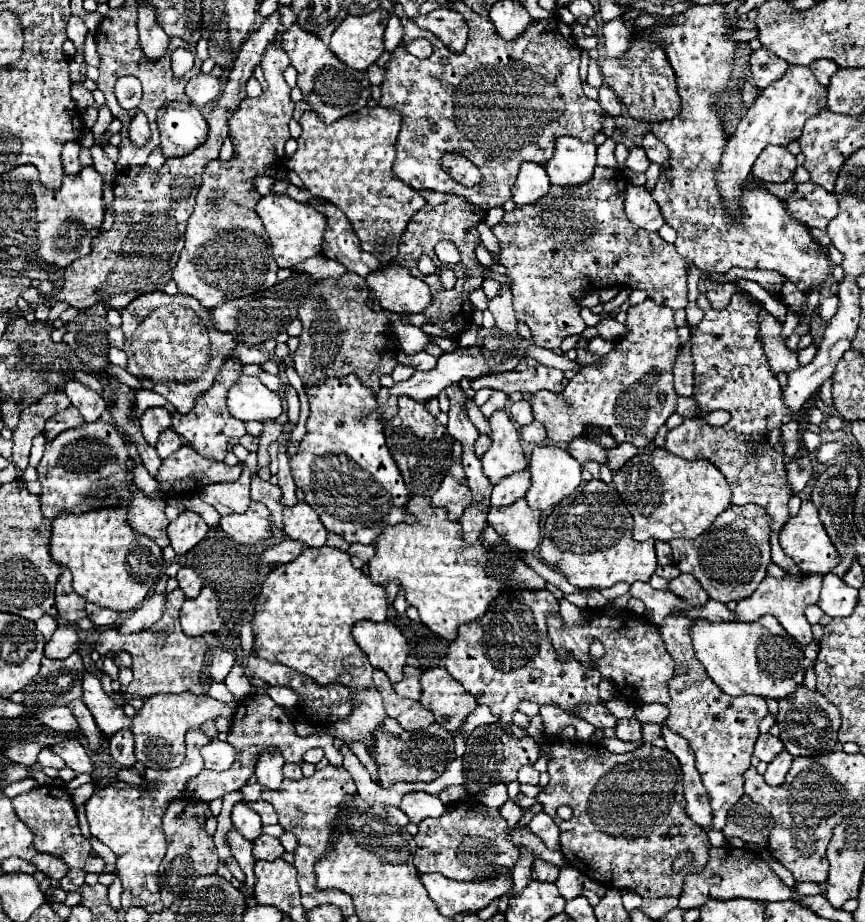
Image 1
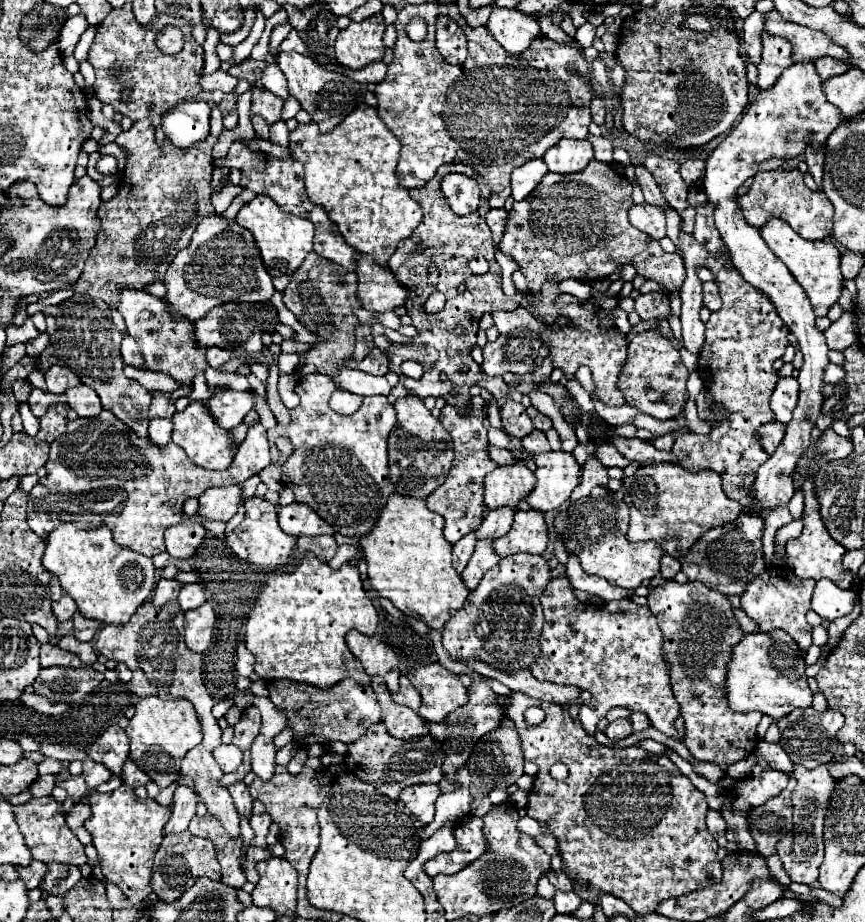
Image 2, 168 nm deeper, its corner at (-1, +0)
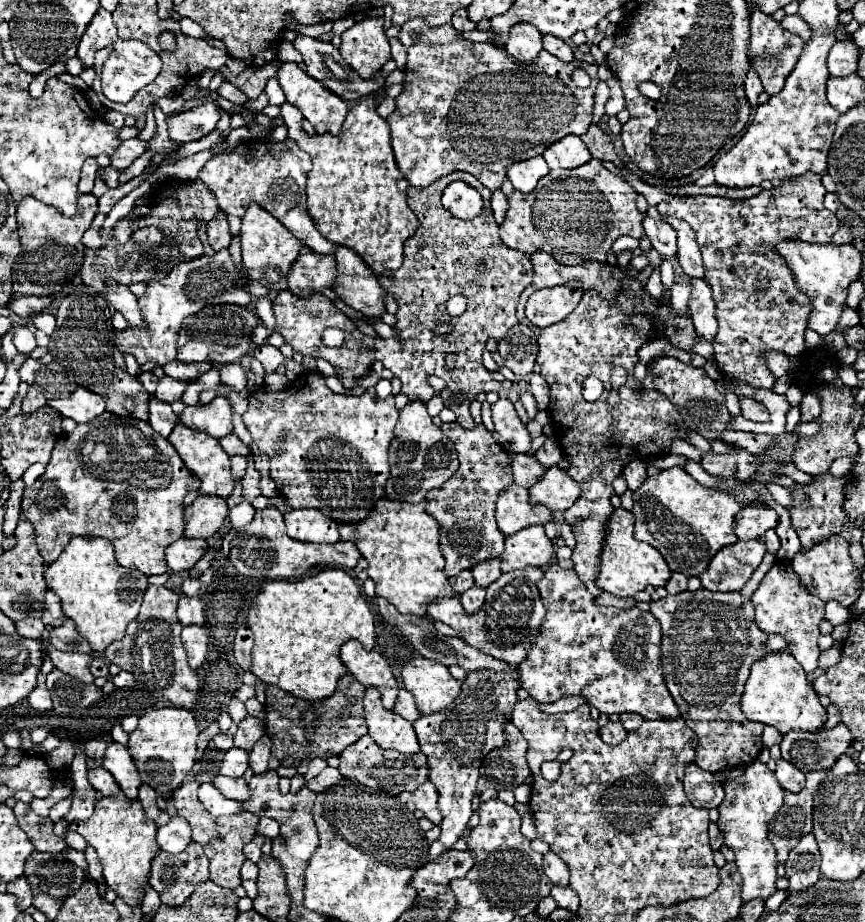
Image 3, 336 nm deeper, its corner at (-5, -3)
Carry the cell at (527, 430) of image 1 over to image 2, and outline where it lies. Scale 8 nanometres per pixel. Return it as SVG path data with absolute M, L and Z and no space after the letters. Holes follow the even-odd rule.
M532 430L532 434L528 438L522 438L522 446L530 452L530 454L542 454L542 452L550 452L550 444L546 440L546 434L542 430Z

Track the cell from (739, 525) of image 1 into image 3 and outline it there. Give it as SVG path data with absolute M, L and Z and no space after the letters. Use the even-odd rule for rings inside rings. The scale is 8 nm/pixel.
M758 539L738 541L720 549L708 569L700 575L702 587L708 591L740 591L762 563L766 545Z

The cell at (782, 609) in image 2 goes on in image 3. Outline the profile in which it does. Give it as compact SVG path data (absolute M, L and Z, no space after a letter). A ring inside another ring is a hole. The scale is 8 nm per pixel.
M778 561L762 579L760 587L752 595L752 603L756 607L756 625L764 633L788 633L794 645L798 645L798 663L806 673L812 673L818 665L818 637L820 637L820 621L824 619L824 603L810 595L798 581L792 565L788 561Z

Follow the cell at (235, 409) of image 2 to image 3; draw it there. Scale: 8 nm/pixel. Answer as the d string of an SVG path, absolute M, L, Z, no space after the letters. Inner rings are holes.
M216 397L208 405L186 407L178 415L178 421L182 421L182 425L188 429L208 433L214 439L222 439L232 431L232 413L234 411L228 399Z

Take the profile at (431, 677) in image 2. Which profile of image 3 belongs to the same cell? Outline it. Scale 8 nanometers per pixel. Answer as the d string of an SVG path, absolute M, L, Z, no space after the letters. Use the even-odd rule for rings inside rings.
M416 657L410 659L400 673L404 689L414 695L422 715L446 709L460 693L462 683L456 681L448 667L438 661Z

